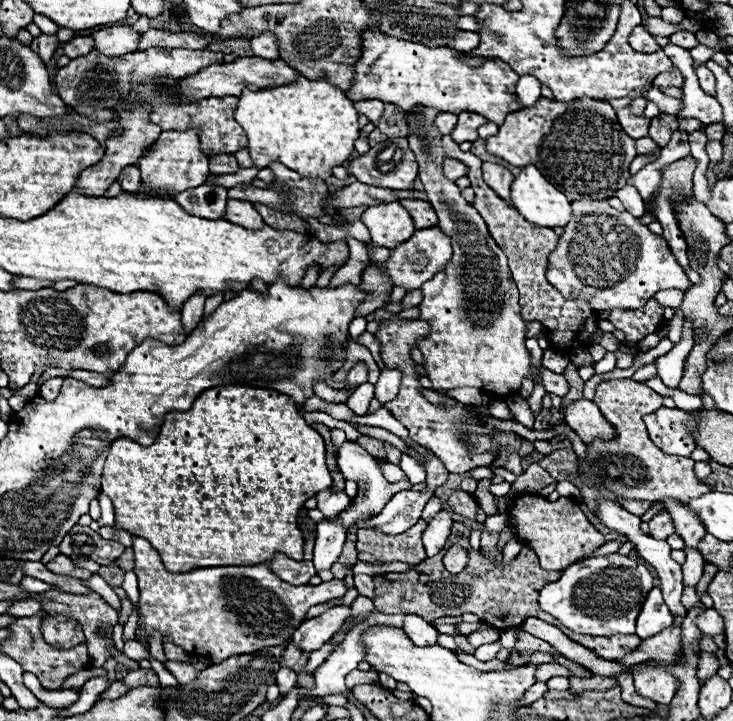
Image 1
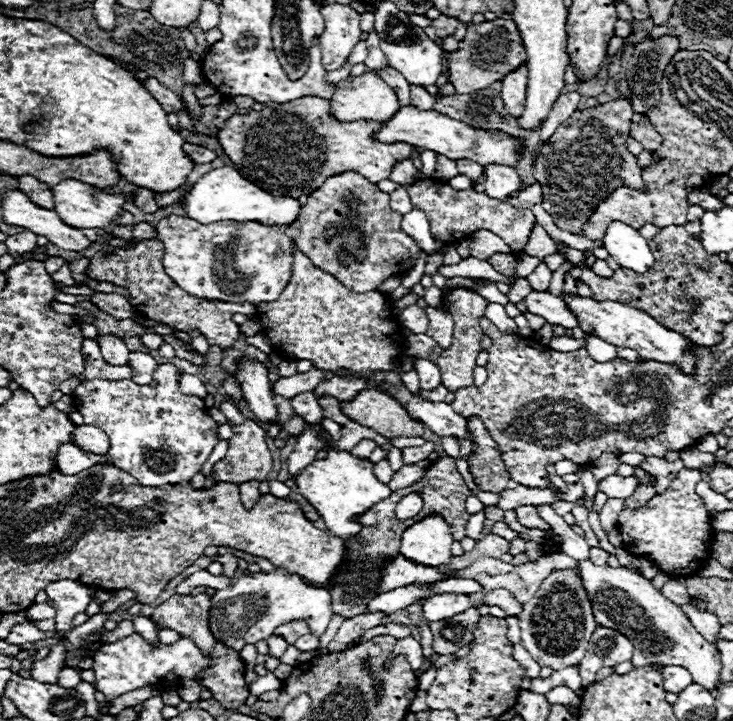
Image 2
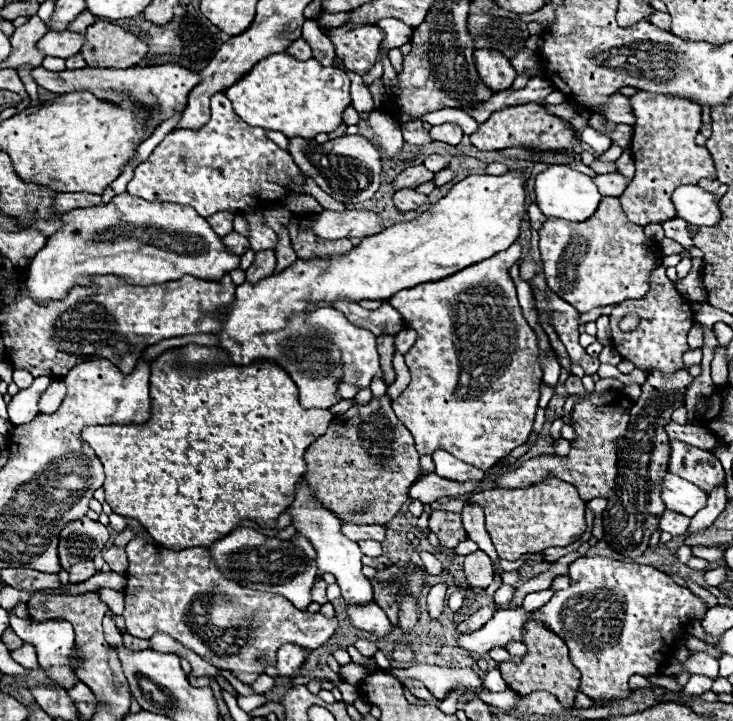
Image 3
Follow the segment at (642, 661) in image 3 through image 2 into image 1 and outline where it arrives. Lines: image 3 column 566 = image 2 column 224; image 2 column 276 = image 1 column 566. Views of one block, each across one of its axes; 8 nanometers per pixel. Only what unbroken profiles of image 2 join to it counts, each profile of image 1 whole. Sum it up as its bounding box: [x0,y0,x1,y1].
[538,552,652,636]

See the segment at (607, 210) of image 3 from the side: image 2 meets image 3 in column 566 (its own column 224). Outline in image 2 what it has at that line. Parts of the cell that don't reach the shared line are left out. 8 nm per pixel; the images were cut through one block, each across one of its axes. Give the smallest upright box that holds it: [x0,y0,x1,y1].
[156,216,294,302]

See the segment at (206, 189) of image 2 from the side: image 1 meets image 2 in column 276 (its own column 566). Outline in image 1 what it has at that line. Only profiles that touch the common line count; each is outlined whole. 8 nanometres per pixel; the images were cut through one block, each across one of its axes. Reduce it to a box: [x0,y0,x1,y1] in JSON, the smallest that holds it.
[512,166,572,228]

